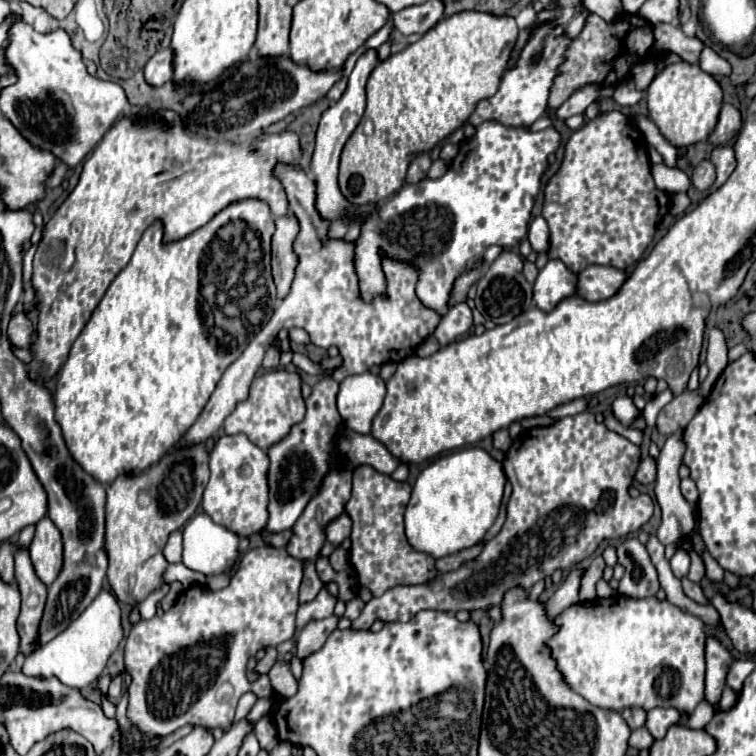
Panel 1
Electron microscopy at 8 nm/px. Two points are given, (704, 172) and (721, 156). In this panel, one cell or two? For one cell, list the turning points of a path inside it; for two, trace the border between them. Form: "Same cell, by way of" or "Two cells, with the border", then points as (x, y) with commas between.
Two cells, with the border (708, 193), (708, 190), (711, 189), (716, 179), (715, 166), (713, 165), (713, 163), (711, 163), (710, 159)

